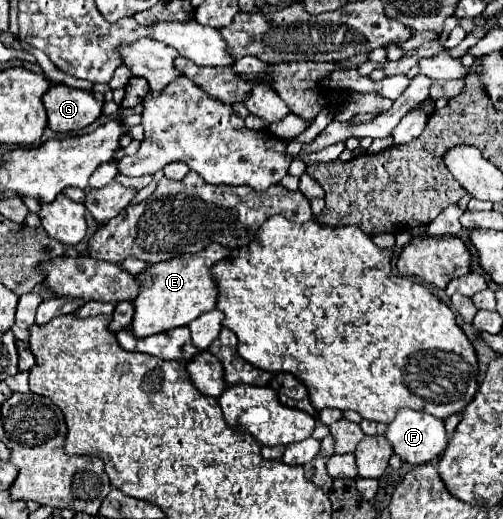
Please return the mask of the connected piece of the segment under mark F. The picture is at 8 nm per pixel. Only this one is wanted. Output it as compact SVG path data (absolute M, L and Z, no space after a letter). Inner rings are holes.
M412 409L398 411L396 419L388 425L386 439L392 443L394 453L412 465L438 459L448 445L444 421L430 413Z

